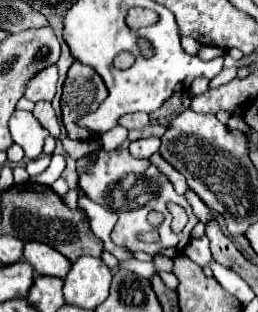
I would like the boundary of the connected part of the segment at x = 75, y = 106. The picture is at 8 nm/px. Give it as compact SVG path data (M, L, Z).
M74 62L68 70L62 92L62 118L68 130L68 138L82 140L82 130L76 126L76 118L94 112L108 96L100 74L82 62Z

